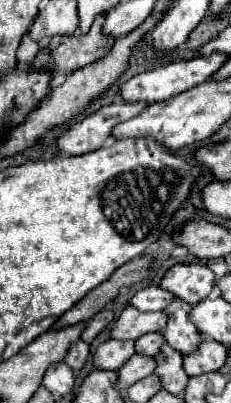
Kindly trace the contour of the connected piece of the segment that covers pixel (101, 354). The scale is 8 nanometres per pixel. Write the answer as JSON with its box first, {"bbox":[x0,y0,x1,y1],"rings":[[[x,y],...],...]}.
{"bbox":[93,340,135,370],"rings":[[[107,340],[97,346],[93,364],[99,370],[117,370],[135,354],[135,342],[121,342],[121,340]]]}

